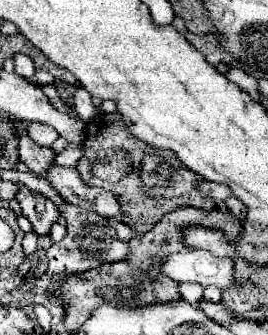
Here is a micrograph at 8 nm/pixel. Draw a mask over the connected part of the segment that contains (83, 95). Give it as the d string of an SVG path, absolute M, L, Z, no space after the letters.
M77 86L73 90L73 108L75 108L75 112L79 114L79 118L83 122L89 122L95 116L95 112L97 112L95 106L93 106L91 94L83 86Z

